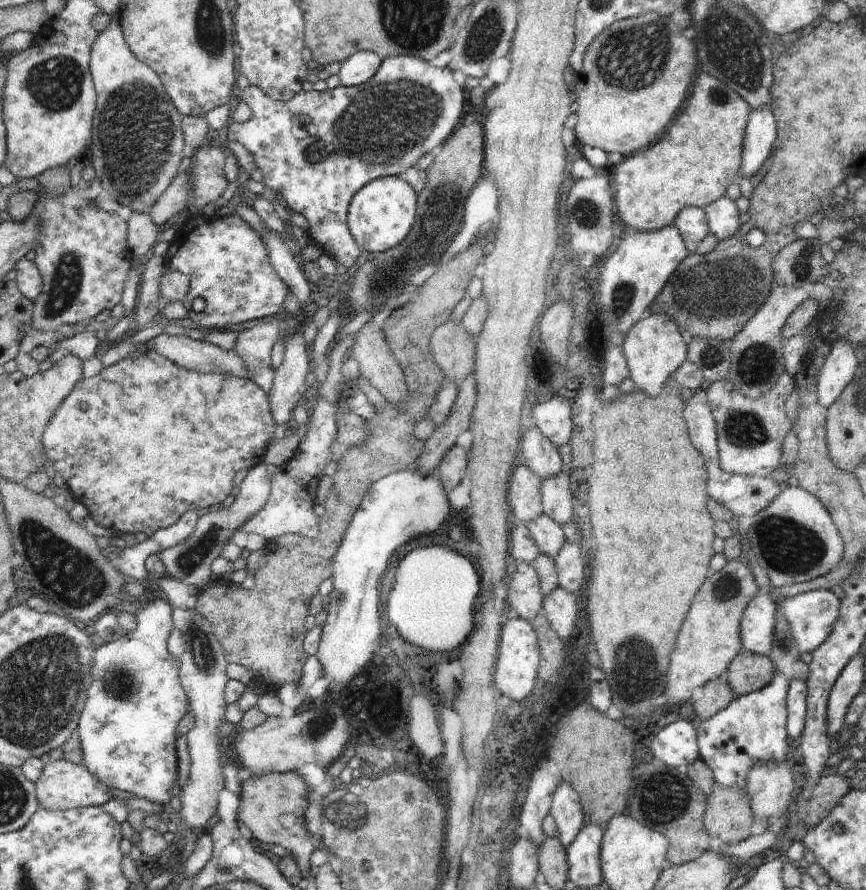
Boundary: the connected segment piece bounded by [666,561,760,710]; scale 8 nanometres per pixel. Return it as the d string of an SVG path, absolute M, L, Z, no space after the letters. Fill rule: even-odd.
M730 561L722 570L715 572L714 576L706 578L696 598L692 600L692 610L698 616L686 616L678 634L676 650L670 658L666 686L666 692L670 696L668 710L676 704L683 706L686 702L691 702L693 688L703 687L707 682L727 672L732 659L743 648L740 636L742 615L746 605L759 590L751 567L742 562Z

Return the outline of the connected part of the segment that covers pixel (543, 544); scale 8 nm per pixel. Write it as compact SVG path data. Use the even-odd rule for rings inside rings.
M544 513L533 521L525 522L525 525L538 545L539 552L554 558L565 541L560 525Z

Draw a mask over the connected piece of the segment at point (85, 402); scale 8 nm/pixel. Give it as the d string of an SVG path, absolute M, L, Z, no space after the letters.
M146 352L145 354L138 354L125 357L119 360L117 363L110 365L109 367L104 367L100 373L96 374L93 377L85 378L82 377L72 389L72 392L62 401L62 404L56 409L56 412L52 415L50 422L46 425L42 435L42 444L45 450L46 458L52 462L52 468L54 468L55 472L58 472L62 478L64 478L64 482L68 485L68 490L70 490L71 494L75 498L75 502L81 502L86 506L88 510L88 515L90 515L100 526L104 528L112 530L112 532L116 533L130 533L136 534L136 532L144 532L148 538L150 538L157 530L165 529L166 527L172 526L186 511L192 509L200 509L205 506L212 506L213 508L221 506L226 497L232 492L232 480L234 480L234 474L238 472L238 470L244 470L244 468L254 468L257 464L264 463L264 456L266 453L267 446L270 440L274 439L274 430L276 430L276 423L270 414L270 403L267 398L267 394L265 390L262 390L254 381L251 381L246 377L237 377L233 374L228 373L212 373L212 374L196 374L196 372L188 372L188 370L184 370L184 368L180 368L180 366L176 366L174 362L168 360L166 357L158 357L151 352Z

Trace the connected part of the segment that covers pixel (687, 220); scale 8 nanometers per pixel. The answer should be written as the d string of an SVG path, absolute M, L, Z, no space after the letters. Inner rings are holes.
M684 207L673 224L679 230L689 252L694 252L700 241L709 233L705 212L698 207Z

